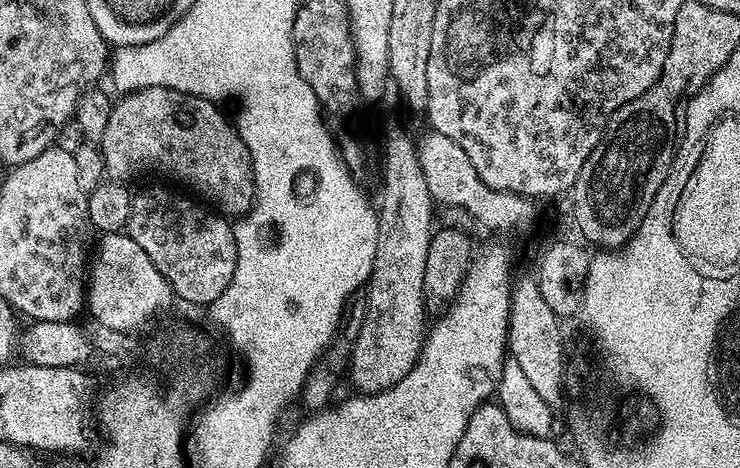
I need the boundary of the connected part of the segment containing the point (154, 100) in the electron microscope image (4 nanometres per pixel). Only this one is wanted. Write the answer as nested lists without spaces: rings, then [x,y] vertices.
[[[162,86],[129,92],[119,99],[113,103],[104,137],[98,142],[107,179],[132,182],[143,172],[157,172],[185,184],[180,185],[185,189],[193,188],[188,190],[197,197],[205,196],[200,198],[209,205],[217,204],[212,206],[225,217],[247,216],[256,198],[250,150],[216,105],[201,96]]]

